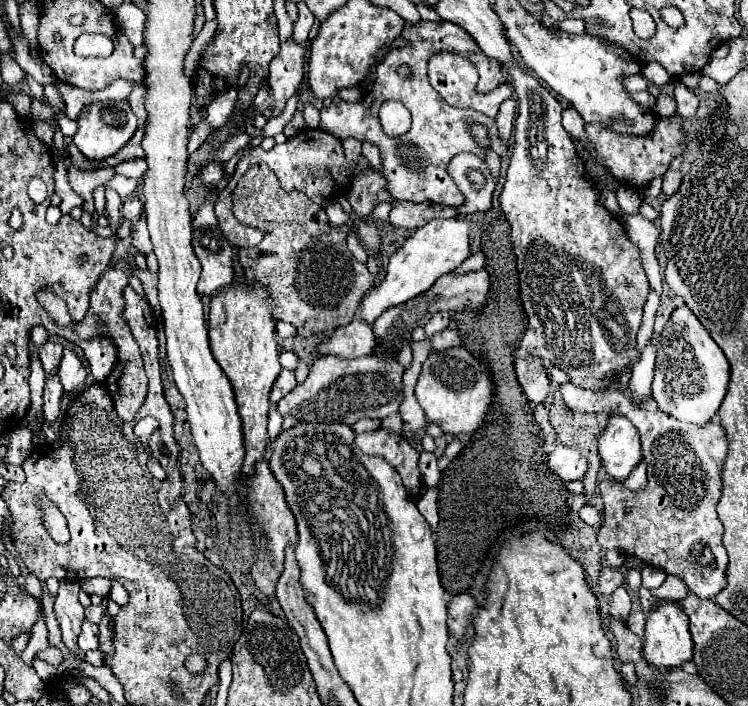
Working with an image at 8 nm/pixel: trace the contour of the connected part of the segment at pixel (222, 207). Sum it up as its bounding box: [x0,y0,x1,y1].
[215,175,263,247]

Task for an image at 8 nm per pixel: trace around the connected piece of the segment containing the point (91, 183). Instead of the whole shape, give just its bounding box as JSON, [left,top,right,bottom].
[67,165,113,215]

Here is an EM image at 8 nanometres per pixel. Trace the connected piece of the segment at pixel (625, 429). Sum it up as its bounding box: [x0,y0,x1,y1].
[597,417,641,481]

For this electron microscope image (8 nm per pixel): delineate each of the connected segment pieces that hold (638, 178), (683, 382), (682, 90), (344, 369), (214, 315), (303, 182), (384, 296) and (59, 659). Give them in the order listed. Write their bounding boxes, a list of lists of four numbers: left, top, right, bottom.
[[585,115,687,189],[653,303,729,425],[673,81,699,117],[277,355,405,429],[209,283,281,479],[235,129,369,207],[361,219,469,323],[36,647,63,665]]

